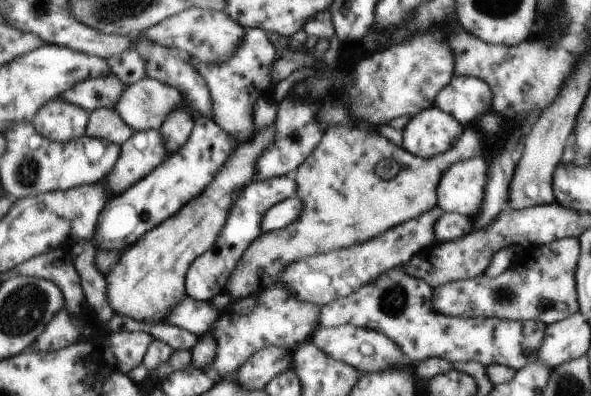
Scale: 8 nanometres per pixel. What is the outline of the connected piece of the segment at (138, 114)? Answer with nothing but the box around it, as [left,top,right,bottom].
[114,77,196,131]

